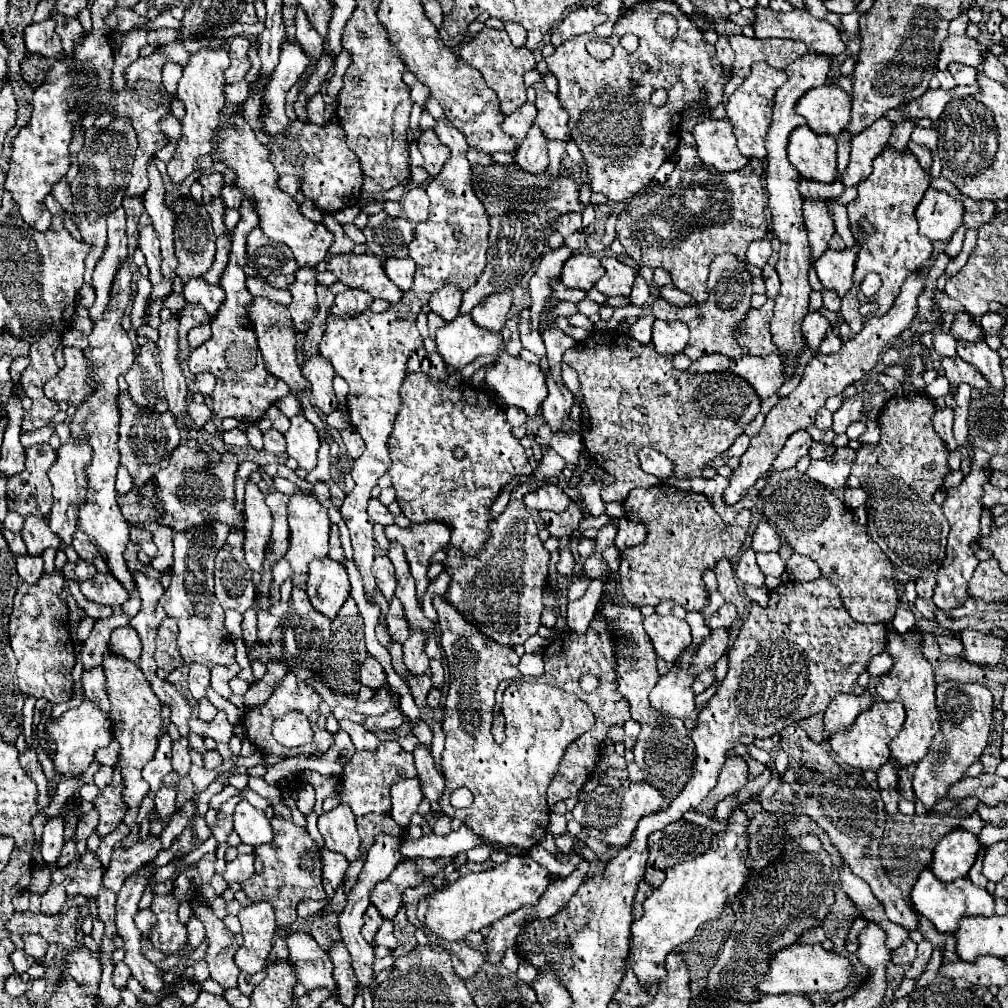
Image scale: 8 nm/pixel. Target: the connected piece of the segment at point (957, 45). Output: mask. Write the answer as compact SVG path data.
M947 36L941 46L941 54L937 60L937 70L945 70L951 62L961 62L973 68L983 64L983 52L989 52L989 46L969 38L969 36Z

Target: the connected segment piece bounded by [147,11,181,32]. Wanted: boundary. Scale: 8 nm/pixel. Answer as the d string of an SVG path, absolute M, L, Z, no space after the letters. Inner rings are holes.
M168 11L159 15L153 21L149 22L147 24L147 27L154 29L168 28L168 29L174 29L177 32L179 32L179 30L181 30L181 22L173 18L171 13Z

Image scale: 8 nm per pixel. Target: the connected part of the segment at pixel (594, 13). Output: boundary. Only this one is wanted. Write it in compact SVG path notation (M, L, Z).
M579 6L577 10L569 12L563 22L557 24L551 34L551 42L553 46L559 46L577 34L593 32L593 28L603 22L607 22L607 16L603 16L603 12L599 12L595 6Z

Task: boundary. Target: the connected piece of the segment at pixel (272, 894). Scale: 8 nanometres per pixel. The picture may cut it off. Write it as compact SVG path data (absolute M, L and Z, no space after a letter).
M277 816L271 820L271 828L275 832L273 842L255 848L255 854L259 854L263 860L263 872L251 876L241 886L253 902L267 900L273 904L277 926L289 926L297 920L297 904L301 900L325 900L325 890L321 886L321 858L307 830L297 828Z

